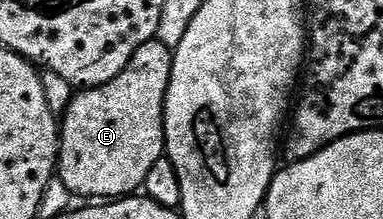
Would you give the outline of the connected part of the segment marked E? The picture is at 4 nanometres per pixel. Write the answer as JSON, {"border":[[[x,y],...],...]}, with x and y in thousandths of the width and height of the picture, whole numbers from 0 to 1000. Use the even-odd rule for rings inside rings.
{"border":[[[399,178],[373,201],[337,283],[332,315],[295,374],[261,402],[230,402],[196,429],[175,516],[159,530],[159,635],[149,804],[170,831],[178,881],[227,904],[319,904],[360,881],[389,776],[428,726],[436,635],[426,571],[426,489],[446,352],[449,224]]]}

